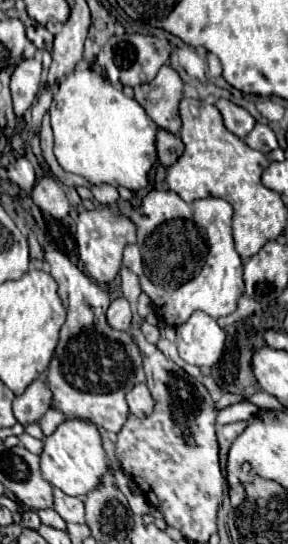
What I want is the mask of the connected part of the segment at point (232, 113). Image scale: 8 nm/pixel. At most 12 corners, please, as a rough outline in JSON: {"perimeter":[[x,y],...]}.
{"perimeter":[[231,100],[215,102],[225,128],[241,140],[255,126],[255,118]]}

